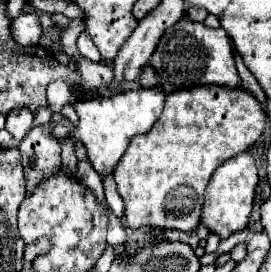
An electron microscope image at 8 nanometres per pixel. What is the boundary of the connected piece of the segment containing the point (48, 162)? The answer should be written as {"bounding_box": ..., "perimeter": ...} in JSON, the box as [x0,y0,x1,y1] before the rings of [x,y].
{"bounding_box":[20,128,60,196],"perimeter":[[[32,128],[20,142],[24,178],[26,178],[26,196],[44,182],[44,178],[60,170],[60,142],[52,138],[50,130]]]}

